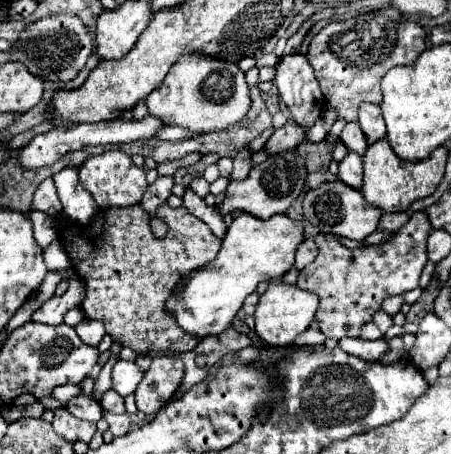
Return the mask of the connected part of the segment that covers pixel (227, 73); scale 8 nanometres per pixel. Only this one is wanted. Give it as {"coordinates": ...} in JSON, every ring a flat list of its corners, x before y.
{"coordinates":[[186,55,166,75,166,79,146,97,150,115,164,125,184,127,194,135,222,133,240,123,250,109,250,91,244,73,234,63,206,59,206,55]]}

